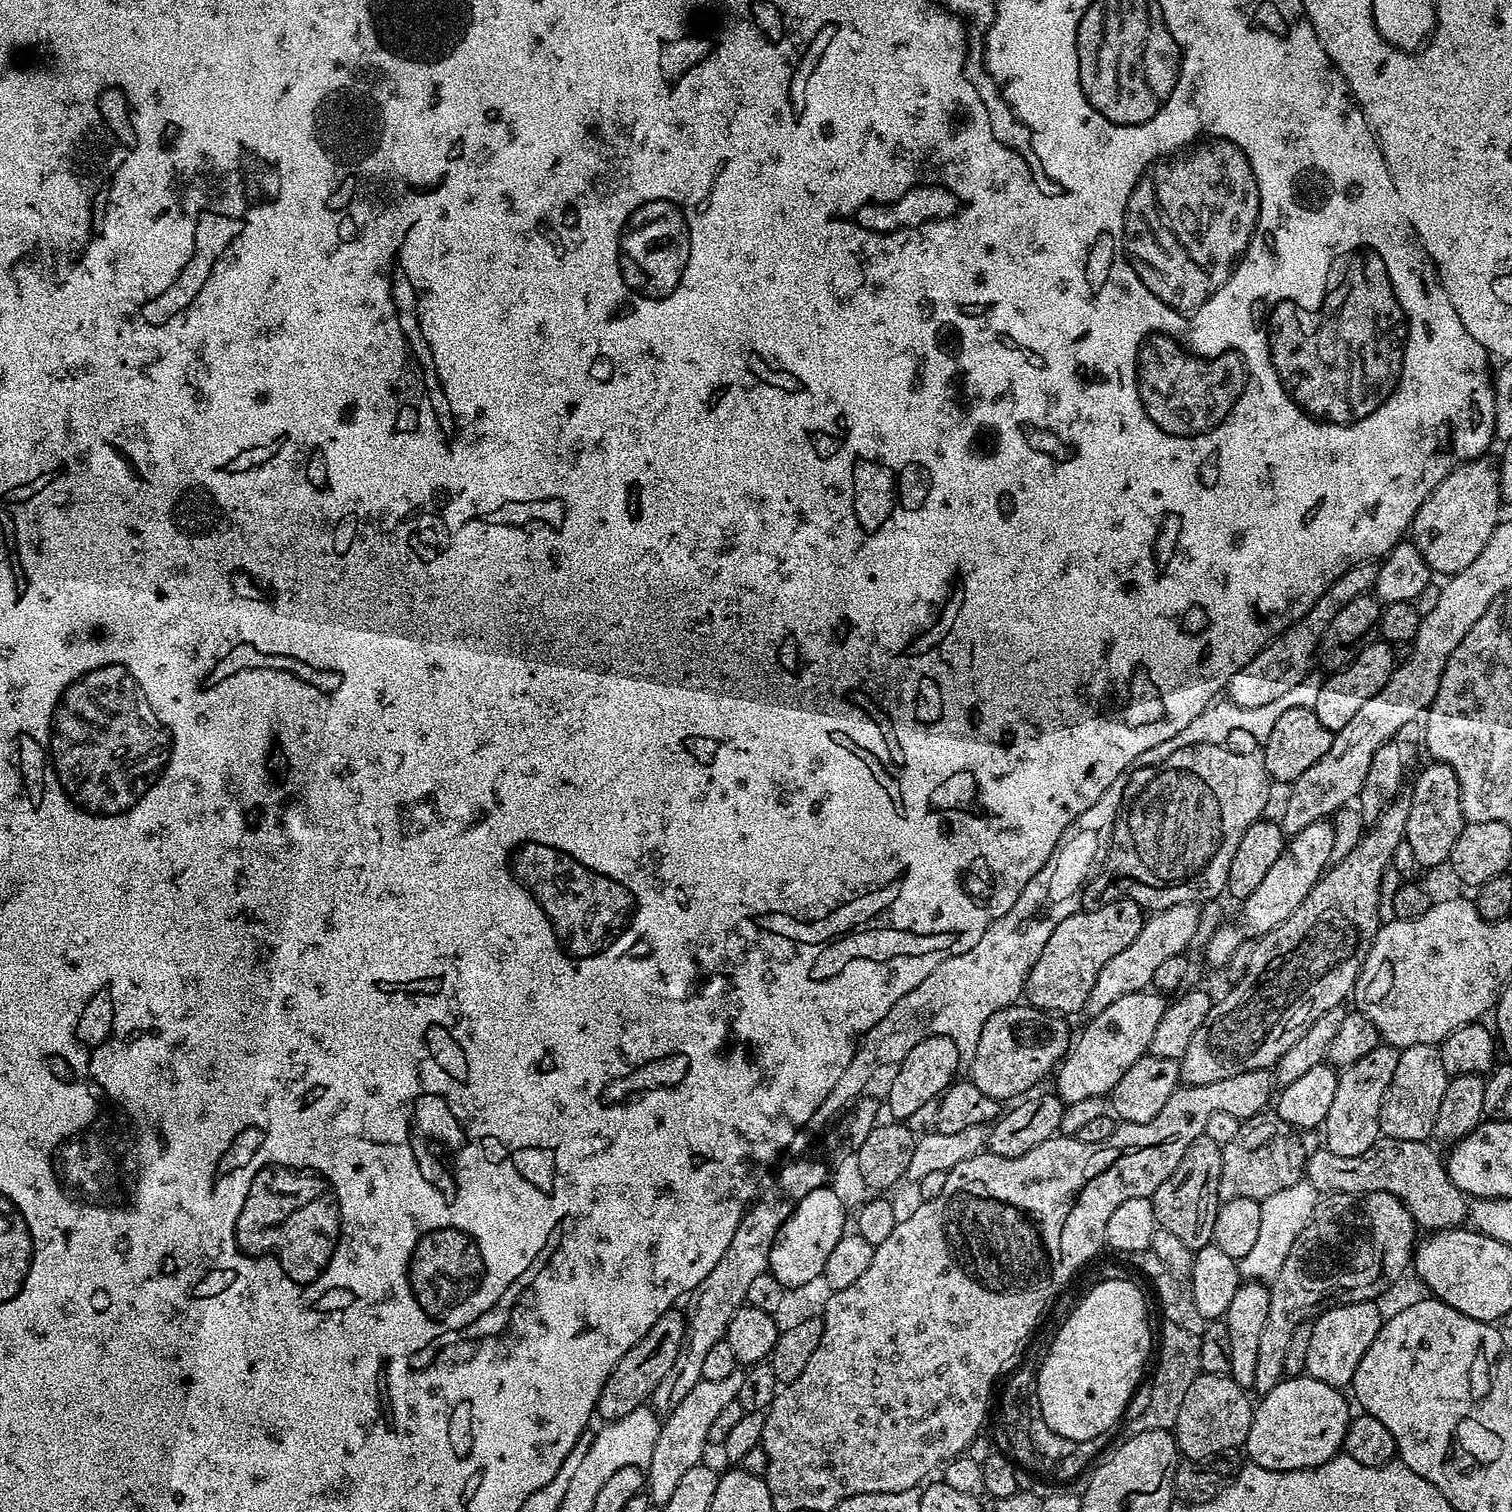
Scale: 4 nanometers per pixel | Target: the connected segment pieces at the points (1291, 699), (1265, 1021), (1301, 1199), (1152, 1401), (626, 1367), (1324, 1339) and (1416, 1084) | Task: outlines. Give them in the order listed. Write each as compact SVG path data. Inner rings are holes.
M1310 674L1302 682L1298 682L1298 686L1294 686L1294 690L1290 690L1290 694L1282 694L1282 698L1278 698L1278 702L1270 702L1270 706L1242 708L1227 698L1217 699L1209 704L1206 710L1202 710L1202 714L1198 714L1198 718L1194 718L1194 722L1190 722L1190 726L1186 726L1186 730L1182 730L1182 734L1174 734L1174 738L1170 738L1170 742L1162 742L1162 746L1154 746L1150 750L1146 750L1146 754L1142 754L1136 759L1135 767L1151 769L1153 766L1159 766L1164 763L1166 758L1170 758L1170 754L1174 754L1174 750L1182 750L1182 746L1224 744L1235 732L1249 732L1256 742L1262 742L1266 738L1270 738L1270 730L1274 730L1274 722L1278 722L1278 718L1282 718L1282 714L1286 714L1286 710L1315 709L1321 683L1321 677Z
M1401 794L1385 806L1357 845L1321 875L1302 906L1298 906L1298 910L1294 910L1294 914L1273 932L1267 932L1255 941L1256 949L1248 956L1245 976L1221 1000L1213 1003L1210 1014L1206 1014L1206 1022L1202 1022L1194 1038L1190 1038L1190 1046L1180 1060L1180 1079L1185 1085L1222 1082L1222 1078L1234 1078L1234 1074L1271 1069L1278 1058L1302 1038L1305 1030L1322 1018L1322 1014L1341 1007L1345 1003L1343 1000L1349 999L1366 962L1366 954L1370 954L1370 946L1380 929L1380 886L1391 865L1394 850L1404 839L1406 818L1410 818L1410 795Z
M1306 1178L1260 1201L1262 1223L1258 1225L1258 1238L1254 1241L1250 1254L1246 1254L1246 1258L1238 1262L1241 1277L1245 1281L1271 1282L1274 1279L1278 1270L1282 1270L1282 1262L1286 1262L1286 1254L1290 1254L1290 1246L1294 1246L1298 1234L1302 1234L1302 1230L1312 1221L1317 1203L1316 1188Z
M1163 1321L1162 1332L1158 1334L1159 1362L1154 1372L1152 1389L1148 1392L1148 1405L1140 1412L1134 1426L1136 1432L1149 1432L1159 1428L1175 1429L1178 1410L1182 1406L1182 1398L1186 1398L1186 1390L1190 1390L1190 1382L1201 1375L1201 1338L1199 1333L1185 1330L1174 1322Z
M676 1311L663 1312L658 1322L646 1330L644 1337L630 1350L626 1350L626 1354L622 1354L606 1378L596 1403L596 1412L601 1416L601 1421L617 1420L620 1416L630 1414L630 1410L638 1410L649 1403L653 1390L658 1382L662 1382L662 1378L666 1378L666 1370L674 1366L674 1358L678 1358L678 1350L684 1345L686 1316L683 1311Z
M1371 1300L1340 1304L1337 1308L1327 1308L1311 1321L1310 1347L1306 1349L1306 1366L1304 1372L1326 1386L1344 1390L1351 1385L1354 1370L1362 1362L1362 1354L1370 1350L1374 1338L1382 1323L1382 1315Z
M1415 1044L1401 1051L1394 1078L1382 1098L1380 1130L1390 1140L1427 1141L1434 1130L1434 1118L1438 1118L1438 1106L1442 1106L1442 1094L1450 1073L1442 1066L1440 1049L1435 1044Z

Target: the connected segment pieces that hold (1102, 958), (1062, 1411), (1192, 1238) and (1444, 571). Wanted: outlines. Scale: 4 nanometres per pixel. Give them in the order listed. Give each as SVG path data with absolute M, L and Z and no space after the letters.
M1115 900L1098 910L1081 910L1066 918L1050 934L1046 946L1042 946L1042 954L1038 954L1038 962L1028 972L1024 986L1027 1003L1053 1014L1081 1011L1090 990L1094 990L1094 982L1098 982L1102 966L1138 938L1145 919L1140 905L1133 900Z
M1104 1280L1094 1285L1065 1318L1044 1356L1044 1365L1035 1373L1038 1402L1046 1424L1062 1438L1077 1442L1095 1438L1103 1431L1113 1431L1144 1376L1148 1351L1151 1353L1153 1348L1154 1330L1152 1334L1143 1290L1132 1280Z
M1199 1136L1182 1154L1182 1162L1158 1186L1158 1190L1151 1196L1154 1206L1154 1218L1157 1225L1170 1234L1174 1234L1192 1249L1206 1248L1212 1244L1214 1234L1214 1218L1222 1203L1218 1194L1218 1182L1222 1174L1222 1154L1224 1149L1218 1142L1214 1142L1209 1136Z
M1488 458L1468 460L1458 465L1422 502L1412 520L1411 543L1433 573L1447 578L1455 572L1466 570L1478 558L1482 546L1490 542L1490 534L1501 523L1500 473L1497 465Z

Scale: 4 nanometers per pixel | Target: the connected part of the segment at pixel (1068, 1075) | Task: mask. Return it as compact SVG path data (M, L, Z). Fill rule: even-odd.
M1155 990L1126 994L1118 1002L1110 1002L1106 1010L1091 1017L1080 1037L1075 1037L1067 1056L1055 1071L1054 1091L1065 1105L1082 1102L1082 1098L1107 1097L1118 1086L1118 1078L1138 1062L1152 1047L1154 1026L1162 1022L1166 1000Z

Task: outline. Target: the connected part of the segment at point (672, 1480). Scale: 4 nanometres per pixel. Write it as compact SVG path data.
M736 1371L721 1381L700 1380L685 1398L670 1412L661 1423L658 1440L654 1444L654 1453L646 1466L646 1490L649 1501L662 1508L670 1500L674 1489L690 1467L703 1461L704 1448L709 1443L711 1423L718 1418L723 1407L739 1397L744 1381L744 1372Z

